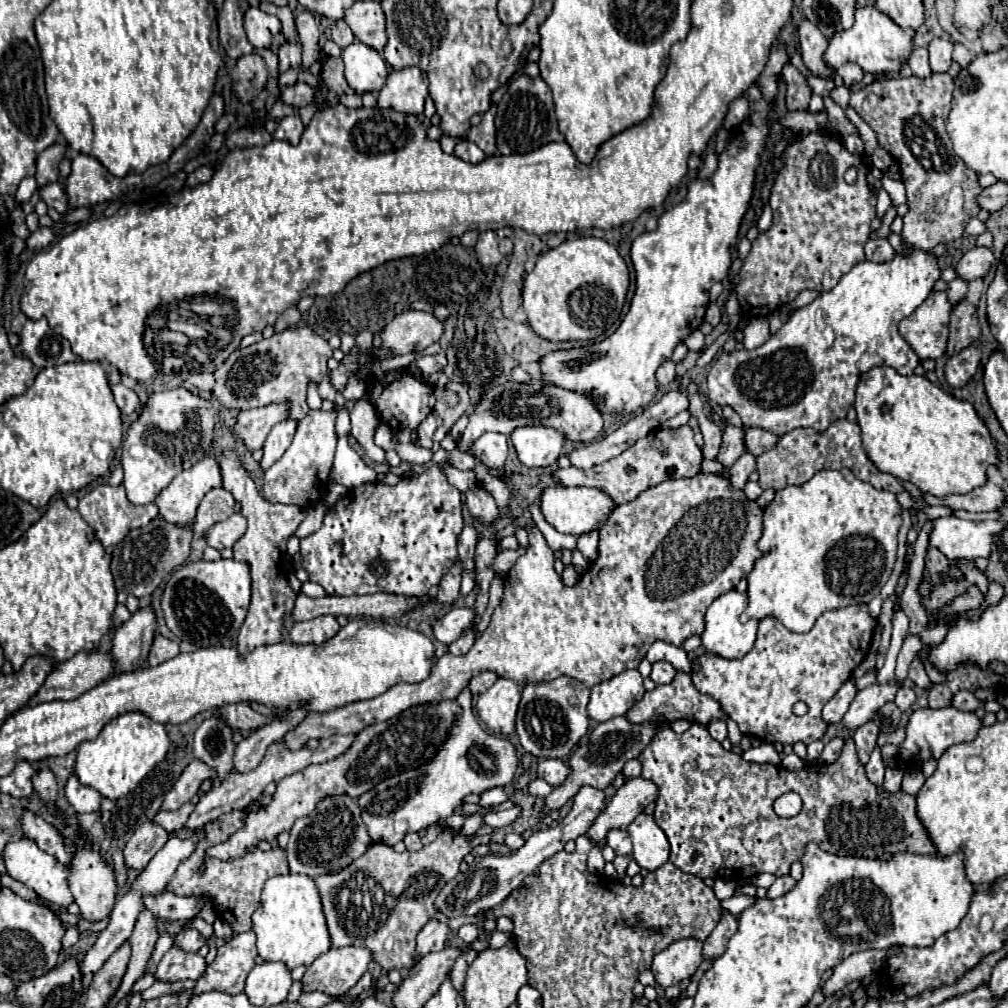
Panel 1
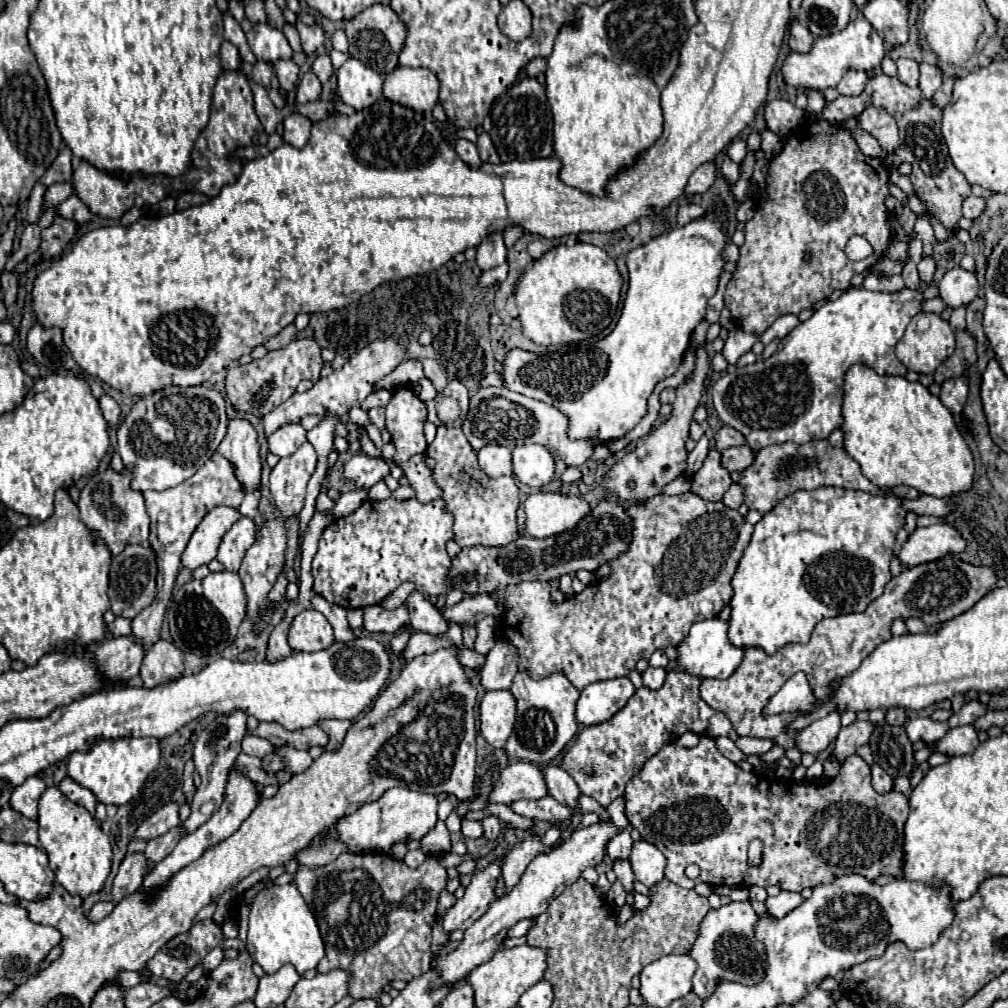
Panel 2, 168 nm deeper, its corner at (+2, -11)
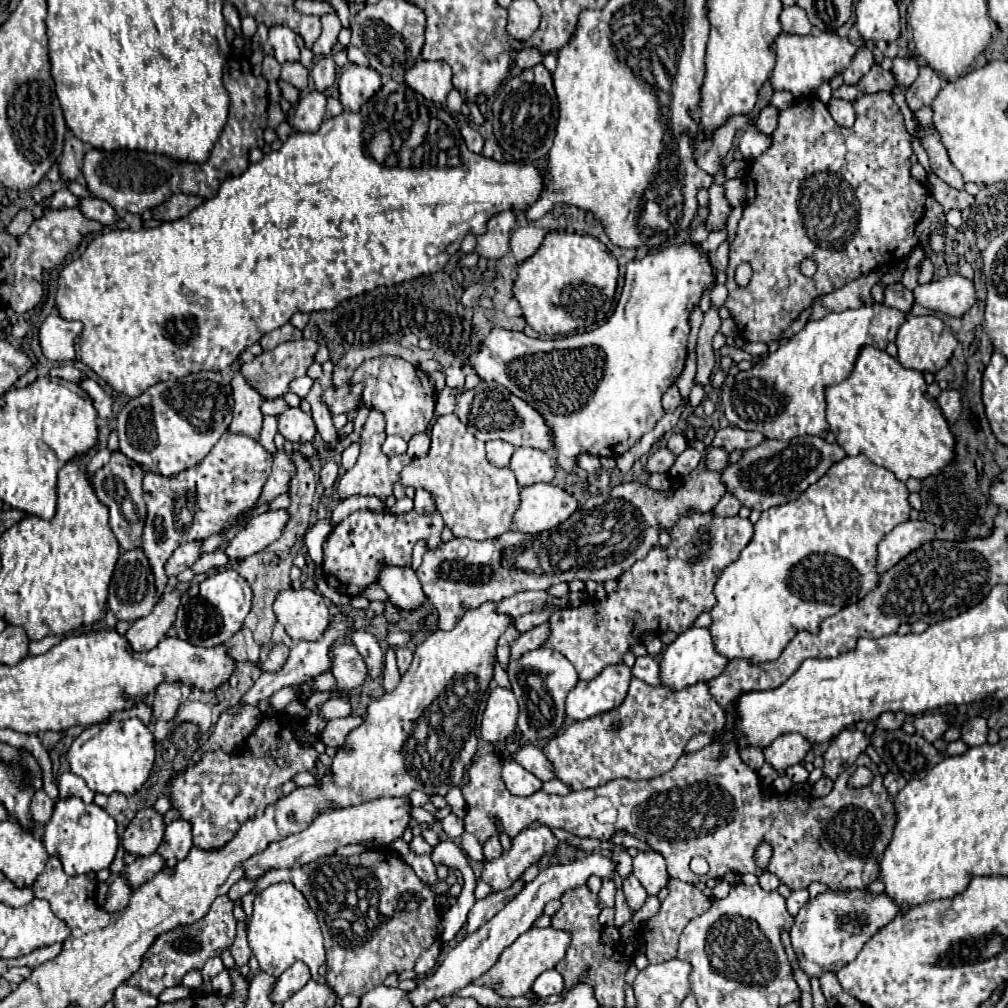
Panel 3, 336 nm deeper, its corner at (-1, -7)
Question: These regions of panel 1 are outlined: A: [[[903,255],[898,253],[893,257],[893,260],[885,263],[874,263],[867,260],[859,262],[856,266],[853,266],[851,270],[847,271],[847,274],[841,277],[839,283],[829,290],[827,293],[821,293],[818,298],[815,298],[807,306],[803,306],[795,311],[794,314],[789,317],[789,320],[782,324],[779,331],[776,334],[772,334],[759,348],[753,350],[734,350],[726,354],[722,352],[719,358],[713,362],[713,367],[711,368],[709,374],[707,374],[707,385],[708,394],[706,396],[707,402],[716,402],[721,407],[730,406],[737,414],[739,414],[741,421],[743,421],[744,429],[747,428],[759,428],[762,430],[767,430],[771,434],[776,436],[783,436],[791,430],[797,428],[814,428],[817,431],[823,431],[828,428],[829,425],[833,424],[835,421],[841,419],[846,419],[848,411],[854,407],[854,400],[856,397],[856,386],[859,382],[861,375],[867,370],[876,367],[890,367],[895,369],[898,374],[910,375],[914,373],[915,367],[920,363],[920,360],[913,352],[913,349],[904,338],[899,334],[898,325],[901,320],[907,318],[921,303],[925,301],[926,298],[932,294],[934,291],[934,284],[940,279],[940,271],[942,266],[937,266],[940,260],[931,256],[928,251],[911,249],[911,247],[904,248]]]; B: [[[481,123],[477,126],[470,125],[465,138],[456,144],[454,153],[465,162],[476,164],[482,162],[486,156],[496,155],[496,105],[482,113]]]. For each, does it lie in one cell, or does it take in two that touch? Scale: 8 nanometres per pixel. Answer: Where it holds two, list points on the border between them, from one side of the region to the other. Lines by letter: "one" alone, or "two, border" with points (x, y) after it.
A: one
B: two, border (464, 138), (472, 141), (486, 155)

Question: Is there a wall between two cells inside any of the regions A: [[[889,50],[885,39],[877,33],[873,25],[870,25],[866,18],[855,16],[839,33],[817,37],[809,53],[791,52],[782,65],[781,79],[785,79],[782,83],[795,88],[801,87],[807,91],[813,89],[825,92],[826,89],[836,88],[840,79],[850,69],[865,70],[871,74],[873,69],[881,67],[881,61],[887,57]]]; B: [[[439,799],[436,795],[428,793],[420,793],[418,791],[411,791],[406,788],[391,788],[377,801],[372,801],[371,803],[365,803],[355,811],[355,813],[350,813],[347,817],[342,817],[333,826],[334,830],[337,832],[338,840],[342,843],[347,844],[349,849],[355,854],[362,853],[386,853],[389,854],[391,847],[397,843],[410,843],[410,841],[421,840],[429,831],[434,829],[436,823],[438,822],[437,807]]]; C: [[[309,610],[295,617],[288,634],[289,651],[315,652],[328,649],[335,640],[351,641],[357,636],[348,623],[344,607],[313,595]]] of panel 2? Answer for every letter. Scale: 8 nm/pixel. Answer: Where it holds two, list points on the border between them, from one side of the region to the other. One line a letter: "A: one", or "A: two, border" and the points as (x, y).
A: one
B: one
C: two, border (311, 608), (317, 610), (326, 619), (337, 638)

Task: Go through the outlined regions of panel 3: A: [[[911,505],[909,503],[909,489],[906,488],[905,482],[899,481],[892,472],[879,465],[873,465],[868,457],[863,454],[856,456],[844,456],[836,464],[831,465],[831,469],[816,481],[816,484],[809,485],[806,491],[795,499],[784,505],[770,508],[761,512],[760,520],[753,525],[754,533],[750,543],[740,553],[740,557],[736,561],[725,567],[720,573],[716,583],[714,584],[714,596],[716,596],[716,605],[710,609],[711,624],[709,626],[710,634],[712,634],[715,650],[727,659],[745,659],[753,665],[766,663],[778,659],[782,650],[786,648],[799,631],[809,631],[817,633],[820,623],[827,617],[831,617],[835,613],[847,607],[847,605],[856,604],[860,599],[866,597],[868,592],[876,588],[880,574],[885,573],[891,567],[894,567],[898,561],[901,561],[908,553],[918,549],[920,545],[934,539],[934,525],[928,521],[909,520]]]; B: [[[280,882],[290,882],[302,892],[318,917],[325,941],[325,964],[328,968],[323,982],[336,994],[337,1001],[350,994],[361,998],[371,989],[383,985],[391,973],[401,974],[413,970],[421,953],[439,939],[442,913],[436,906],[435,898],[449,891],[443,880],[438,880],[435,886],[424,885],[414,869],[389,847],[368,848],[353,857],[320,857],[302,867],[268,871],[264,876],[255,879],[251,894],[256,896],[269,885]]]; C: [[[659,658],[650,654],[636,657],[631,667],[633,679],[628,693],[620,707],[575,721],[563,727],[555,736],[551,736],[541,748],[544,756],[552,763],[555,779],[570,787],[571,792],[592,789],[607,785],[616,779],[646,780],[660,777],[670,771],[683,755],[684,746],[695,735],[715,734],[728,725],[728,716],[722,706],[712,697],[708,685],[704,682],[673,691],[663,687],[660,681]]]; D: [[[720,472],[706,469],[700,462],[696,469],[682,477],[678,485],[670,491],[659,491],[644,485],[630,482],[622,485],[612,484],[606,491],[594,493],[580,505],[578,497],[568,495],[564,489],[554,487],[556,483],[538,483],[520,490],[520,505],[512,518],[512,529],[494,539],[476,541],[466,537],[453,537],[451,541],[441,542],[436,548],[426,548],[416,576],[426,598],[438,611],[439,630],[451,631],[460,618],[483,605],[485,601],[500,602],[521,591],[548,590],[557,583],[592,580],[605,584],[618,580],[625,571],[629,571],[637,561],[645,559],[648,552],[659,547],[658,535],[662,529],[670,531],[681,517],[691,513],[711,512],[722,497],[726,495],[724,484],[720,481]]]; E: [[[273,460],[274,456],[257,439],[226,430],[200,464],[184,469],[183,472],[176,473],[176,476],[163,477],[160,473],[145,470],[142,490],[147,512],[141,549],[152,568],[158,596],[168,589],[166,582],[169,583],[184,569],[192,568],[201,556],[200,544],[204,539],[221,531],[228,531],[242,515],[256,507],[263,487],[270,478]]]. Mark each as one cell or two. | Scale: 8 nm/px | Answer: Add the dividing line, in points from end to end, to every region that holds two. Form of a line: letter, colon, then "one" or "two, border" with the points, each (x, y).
A: two, border (908, 520), (900, 522), (892, 528), (875, 546), (875, 570), (879, 574)
B: one
C: two, border (633, 678), (640, 678), (652, 685), (661, 684)
D: two, border (580, 505), (563, 521), (542, 532), (527, 534), (512, 529)
E: two, border (200, 542), (197, 540), (184, 542), (171, 553), (163, 565), (164, 574), (169, 579)

